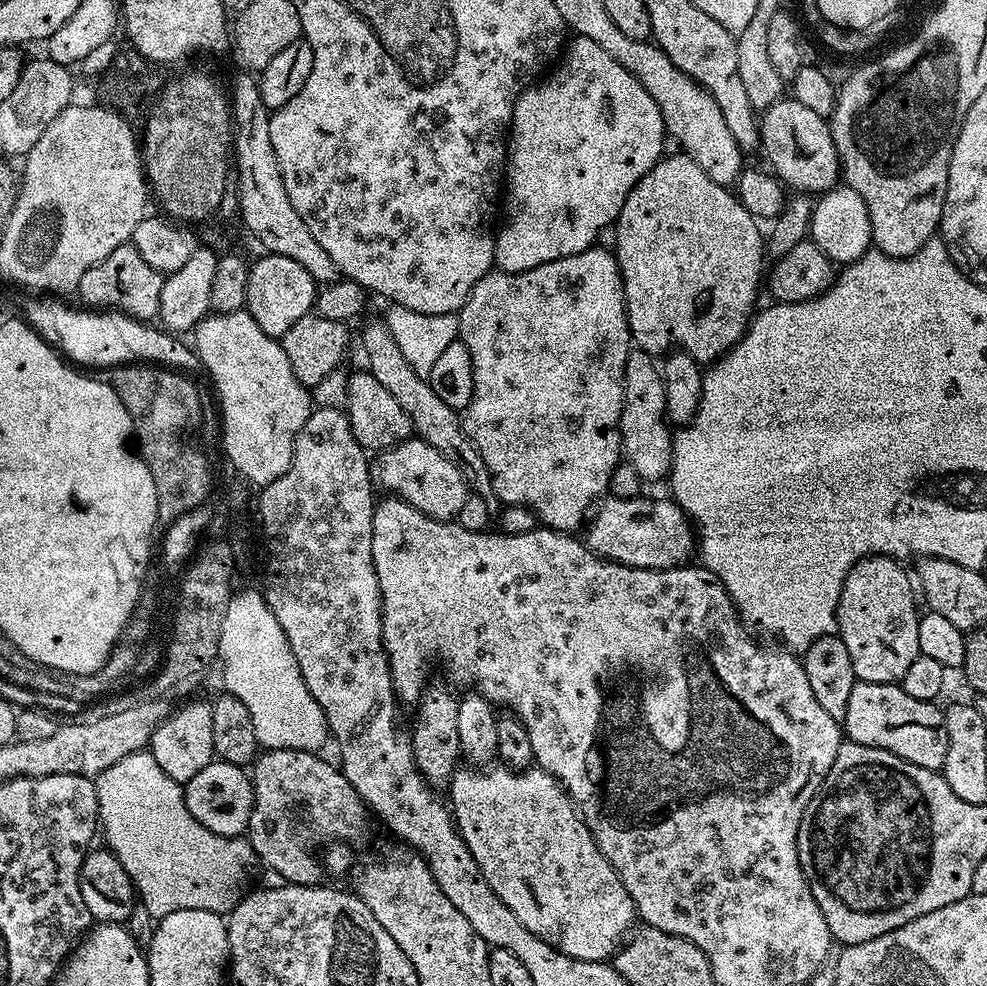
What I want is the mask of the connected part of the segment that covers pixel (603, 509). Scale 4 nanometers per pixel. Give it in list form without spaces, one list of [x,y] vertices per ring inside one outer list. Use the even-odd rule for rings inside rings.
[[[609,495],[601,499],[586,524],[588,547],[597,556],[631,568],[679,568],[687,565],[698,544],[688,513],[683,512],[671,498],[647,500],[646,496],[618,498]]]

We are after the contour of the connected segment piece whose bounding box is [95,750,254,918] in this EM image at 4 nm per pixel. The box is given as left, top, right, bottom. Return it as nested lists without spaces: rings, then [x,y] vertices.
[[[145,750],[143,752],[135,752],[134,754],[126,754],[126,758],[114,762],[114,766],[110,766],[105,772],[95,777],[95,782],[98,810],[100,811],[98,824],[102,829],[102,836],[104,832],[105,841],[103,840],[103,843],[106,845],[108,851],[113,852],[118,858],[118,862],[122,862],[126,874],[132,880],[132,887],[136,889],[139,903],[152,917],[159,918],[170,914],[174,910],[210,910],[211,912],[221,914],[231,912],[232,907],[242,898],[240,887],[247,882],[248,871],[251,870],[252,864],[254,865],[252,845],[248,843],[247,839],[239,836],[219,836],[210,830],[206,830],[206,826],[202,826],[194,819],[184,801],[184,789],[181,781],[170,778],[170,774],[166,774],[166,770],[162,770],[162,766],[158,766],[158,762],[152,757],[151,751]]]

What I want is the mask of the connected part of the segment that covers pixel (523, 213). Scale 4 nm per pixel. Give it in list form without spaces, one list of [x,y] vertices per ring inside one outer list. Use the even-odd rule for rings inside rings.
[[[576,36],[573,41],[573,44],[571,41],[563,49],[558,63],[539,83],[531,88],[524,89],[520,93],[512,111],[510,139],[506,144],[508,221],[501,228],[499,225],[498,231],[495,233],[496,259],[494,264],[501,272],[534,270],[534,266],[542,266],[546,262],[554,262],[558,258],[566,258],[570,254],[578,254],[582,250],[593,247],[599,241],[596,239],[599,238],[600,231],[603,228],[611,229],[615,225],[630,190],[634,190],[636,183],[664,156],[666,129],[662,118],[662,110],[658,110],[658,102],[650,96],[646,86],[642,86],[642,82],[638,82],[638,78],[634,74],[630,74],[630,70],[626,70],[626,66],[622,66],[614,58],[610,58],[610,54],[606,54],[606,50],[602,50],[602,46],[598,46],[598,42],[594,42],[588,36]]]

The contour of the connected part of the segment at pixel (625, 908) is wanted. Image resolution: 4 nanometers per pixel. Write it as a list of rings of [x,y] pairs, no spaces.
[[[480,766],[464,767],[468,768],[462,769],[463,767],[461,767],[459,770],[453,771],[452,774],[450,781],[450,793],[452,792],[450,811],[457,828],[460,829],[460,837],[466,842],[470,854],[474,854],[474,858],[478,862],[486,882],[490,882],[494,894],[498,894],[498,898],[502,902],[506,902],[506,906],[510,906],[510,910],[514,910],[518,922],[522,922],[522,926],[526,926],[526,930],[530,930],[530,934],[538,934],[538,938],[542,938],[562,954],[579,960],[607,961],[609,958],[615,957],[625,943],[626,937],[633,931],[634,925],[637,923],[636,907],[626,890],[626,886],[622,886],[622,878],[618,878],[614,866],[610,866],[610,862],[602,854],[602,850],[598,850],[598,842],[594,842],[594,838],[590,834],[588,827],[584,825],[584,820],[580,817],[576,805],[568,797],[568,791],[549,772],[544,771],[539,766],[523,770],[513,770],[507,766],[499,766],[500,768],[492,768],[496,766],[485,768]]]

